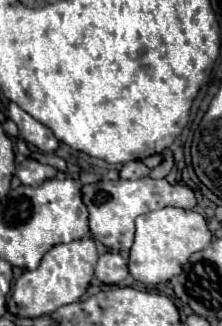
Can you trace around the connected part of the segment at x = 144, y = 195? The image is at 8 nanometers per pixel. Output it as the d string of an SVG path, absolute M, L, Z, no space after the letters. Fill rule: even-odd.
M137 178L137 180L119 180L115 184L89 184L83 186L83 202L89 208L89 228L93 232L93 238L103 242L113 252L127 252L133 244L133 232L135 232L135 218L143 212L151 212L165 206L177 206L177 208L193 208L195 194L189 186L183 184L169 184L167 180L155 180L155 178Z

